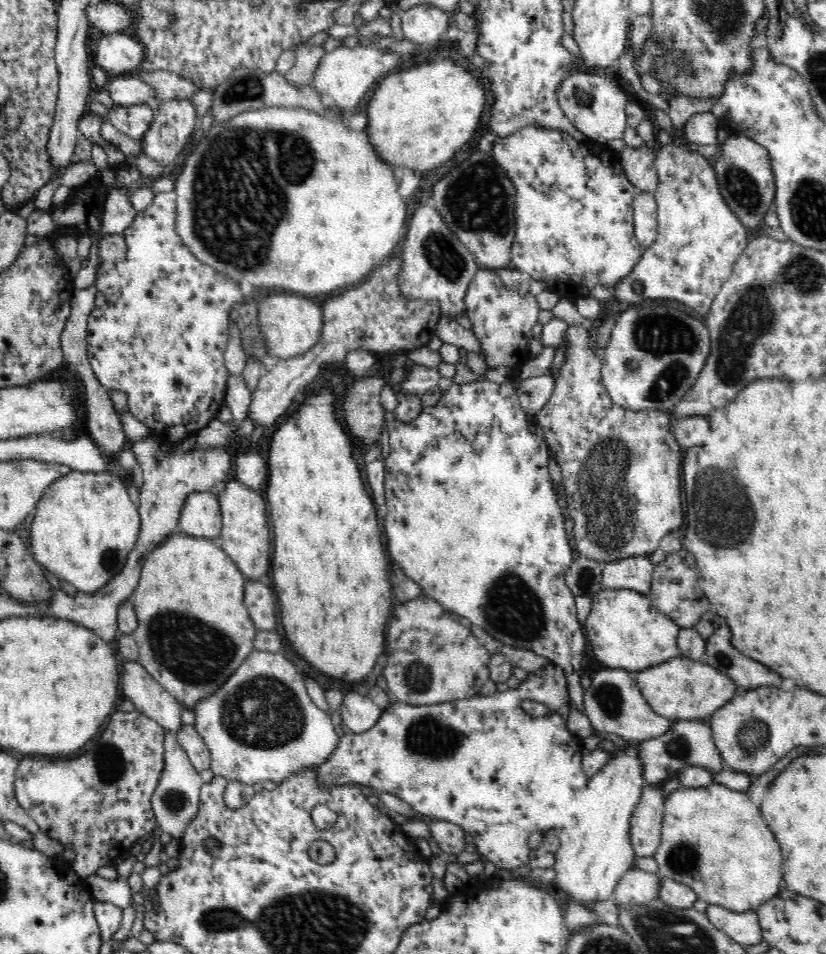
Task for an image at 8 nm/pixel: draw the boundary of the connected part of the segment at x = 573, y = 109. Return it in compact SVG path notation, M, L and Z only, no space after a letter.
M573 72L561 82L557 90L557 101L568 120L585 135L588 141L607 143L622 139L627 126L626 104L628 95L613 80L612 74L590 74Z

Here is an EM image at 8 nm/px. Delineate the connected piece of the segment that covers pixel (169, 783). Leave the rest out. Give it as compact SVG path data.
M166 732L164 740L164 770L160 782L150 798L152 811L156 815L156 826L162 832L172 835L172 838L181 838L188 823L196 816L200 800L200 786L203 782L199 772L190 763L185 750L178 744L174 733Z

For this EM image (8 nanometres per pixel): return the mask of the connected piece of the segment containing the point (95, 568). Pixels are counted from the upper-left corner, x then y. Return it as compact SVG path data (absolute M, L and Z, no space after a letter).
M71 470L67 476L53 482L37 503L34 520L28 528L31 553L50 574L70 582L79 592L94 594L124 568L128 554L134 549L141 529L138 508L121 480L108 471Z

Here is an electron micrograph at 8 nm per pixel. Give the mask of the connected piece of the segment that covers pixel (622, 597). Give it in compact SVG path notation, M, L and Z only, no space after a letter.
M601 589L591 598L590 614L583 624L584 635L588 642L588 651L598 667L622 669L631 674L656 666L671 658L681 656L678 648L678 632L680 627L662 612L653 608L647 595L635 590Z

